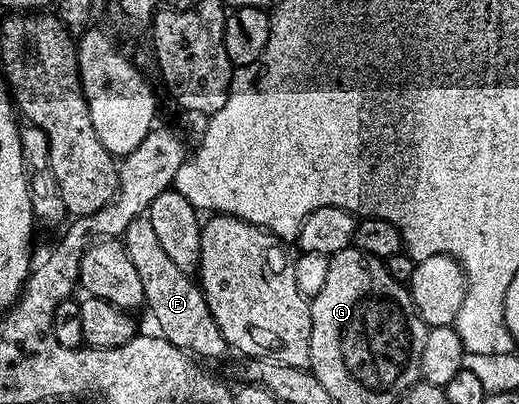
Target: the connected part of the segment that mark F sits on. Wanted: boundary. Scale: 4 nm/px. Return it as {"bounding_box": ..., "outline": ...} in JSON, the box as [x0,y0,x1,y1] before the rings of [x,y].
{"bounding_box":[120,218,228,360],"outline":[[[150,218],[133,219],[126,226],[126,232],[121,235],[120,242],[127,251],[128,260],[132,261],[133,268],[139,273],[146,298],[145,306],[150,307],[151,317],[158,322],[157,330],[161,338],[167,339],[181,351],[203,360],[218,359],[228,351],[227,341],[220,333],[206,299],[202,296],[201,286],[187,272],[176,269],[176,264],[169,259],[168,253],[164,253],[152,229]]]}

